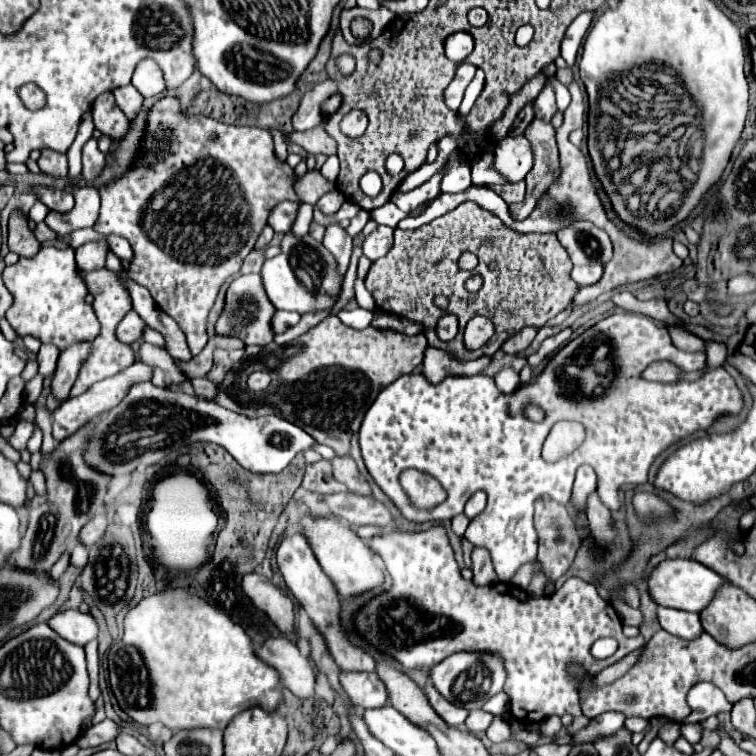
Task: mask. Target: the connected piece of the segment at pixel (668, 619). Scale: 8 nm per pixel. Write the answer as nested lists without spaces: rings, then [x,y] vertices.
[[[658,606],[658,620],[660,626],[684,640],[696,640],[702,636],[702,622],[698,614],[692,612],[682,612],[682,610],[674,610],[674,608],[664,608]]]

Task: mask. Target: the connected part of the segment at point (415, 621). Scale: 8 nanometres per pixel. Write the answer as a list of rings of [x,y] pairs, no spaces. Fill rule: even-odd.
[[[435,525],[426,532],[418,534],[406,534],[406,532],[384,532],[370,538],[370,550],[382,556],[386,562],[386,568],[392,576],[390,590],[374,596],[370,602],[366,602],[360,610],[352,616],[352,632],[360,640],[368,642],[374,650],[392,656],[396,662],[402,664],[404,670],[410,668],[432,668],[434,664],[442,662],[444,658],[458,654],[458,652],[488,652],[494,656],[500,656],[504,660],[506,668],[506,684],[504,692],[510,698],[510,714],[526,724],[542,722],[550,716],[562,716],[572,714],[572,724],[568,726],[568,734],[576,734],[578,730],[588,726],[588,718],[582,714],[578,696],[574,692],[574,686],[566,678],[566,664],[568,662],[580,662],[592,674],[598,674],[600,670],[612,666],[626,654],[638,650],[646,644],[644,636],[638,634],[636,638],[626,638],[622,634],[622,622],[620,616],[614,612],[612,604],[600,598],[594,584],[584,582],[582,578],[568,578],[560,590],[554,592],[554,596],[546,598],[532,598],[528,592],[520,590],[518,586],[496,582],[486,588],[478,588],[472,582],[466,582],[460,576],[458,564],[454,560],[454,552],[450,548],[446,530],[441,525]],[[602,636],[614,636],[620,646],[612,658],[596,660],[590,654],[590,646],[596,638]]]

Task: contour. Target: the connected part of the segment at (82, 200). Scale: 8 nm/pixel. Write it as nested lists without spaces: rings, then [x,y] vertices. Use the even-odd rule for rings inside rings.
[[[74,184],[74,198],[76,198],[76,206],[70,212],[66,212],[66,214],[48,212],[48,216],[44,220],[60,236],[66,236],[68,232],[72,232],[76,228],[94,226],[94,222],[98,218],[100,196],[92,184],[84,184],[84,186]]]

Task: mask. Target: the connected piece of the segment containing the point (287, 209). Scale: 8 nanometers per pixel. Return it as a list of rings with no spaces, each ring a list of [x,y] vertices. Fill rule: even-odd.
[[[284,200],[278,206],[274,206],[274,210],[270,212],[268,224],[276,232],[282,232],[284,234],[284,230],[292,226],[292,220],[296,218],[296,212],[298,212],[298,204],[296,202],[290,202],[290,200]]]

